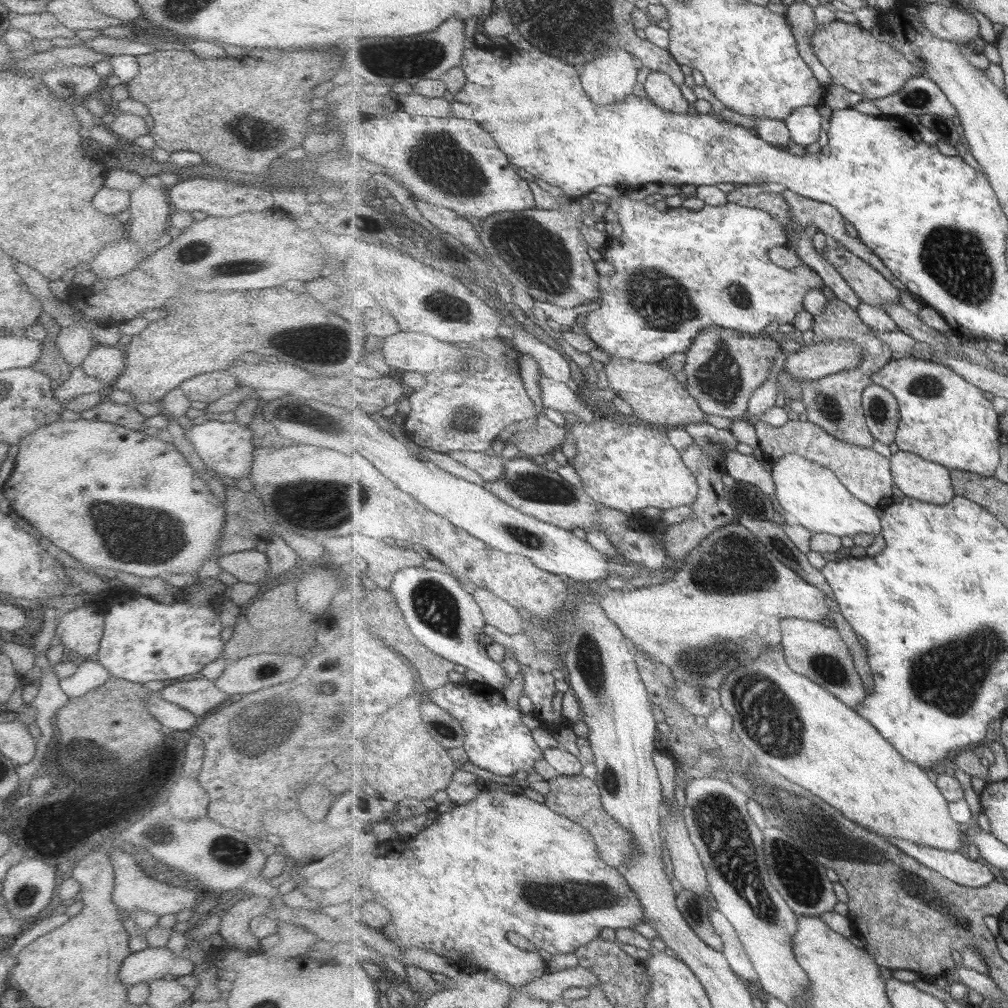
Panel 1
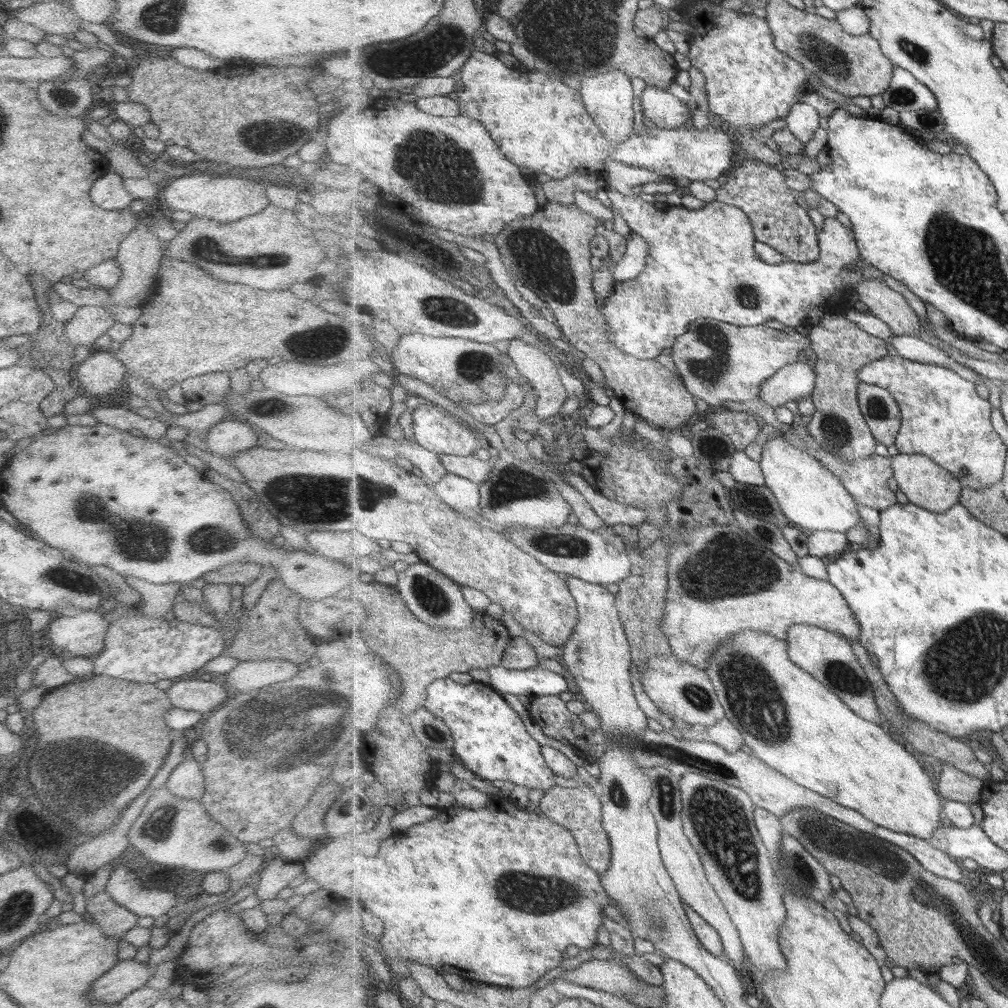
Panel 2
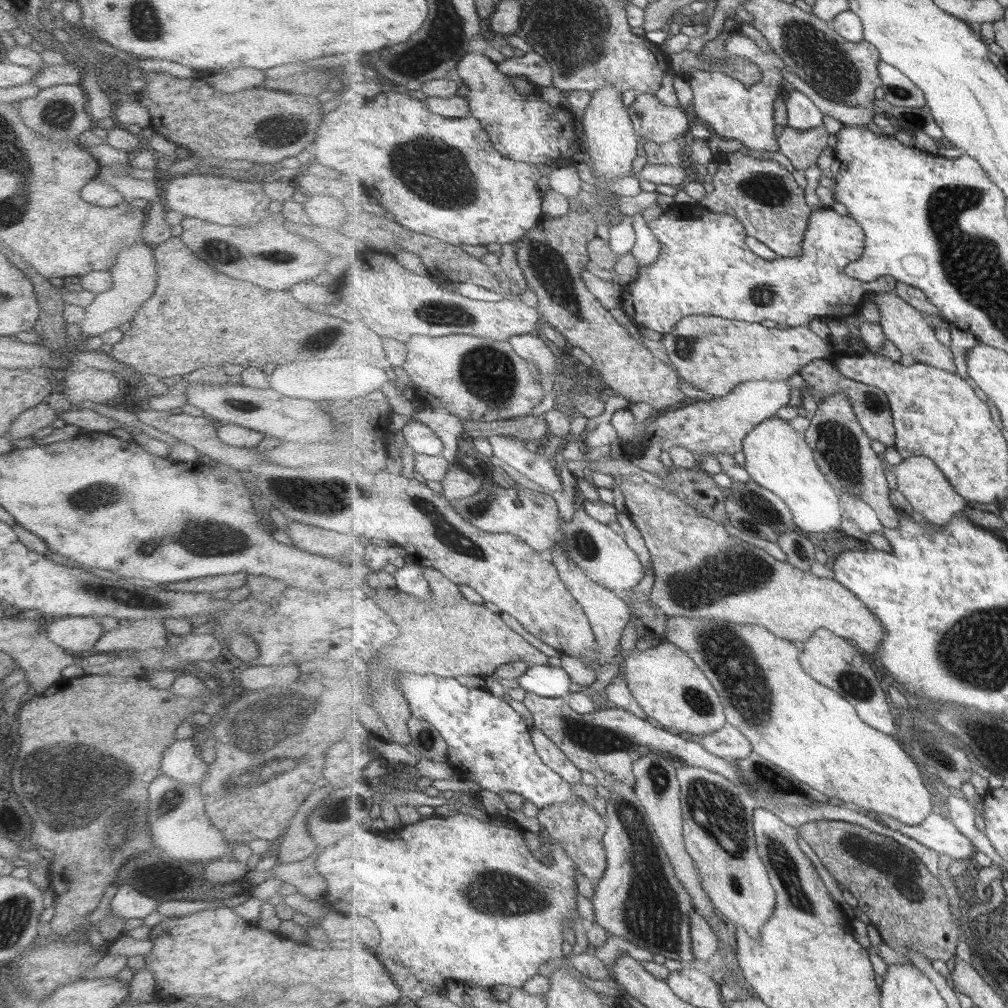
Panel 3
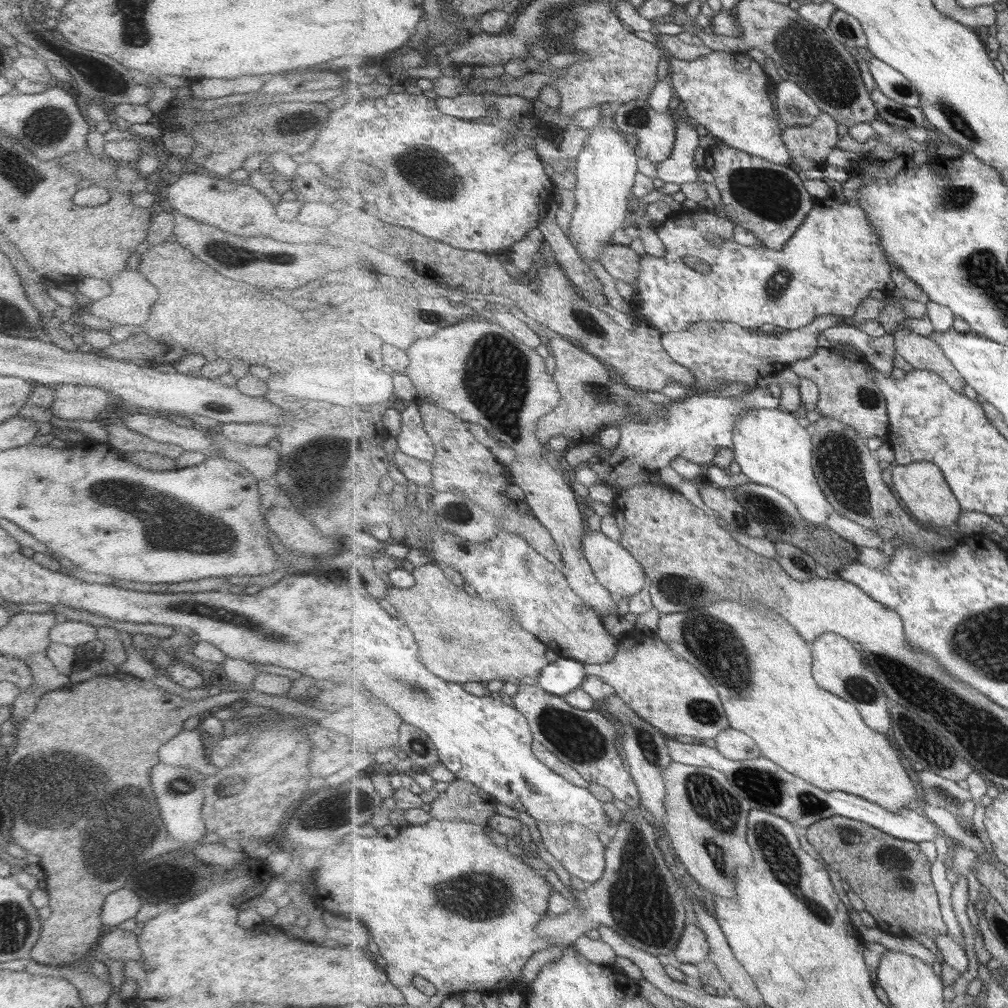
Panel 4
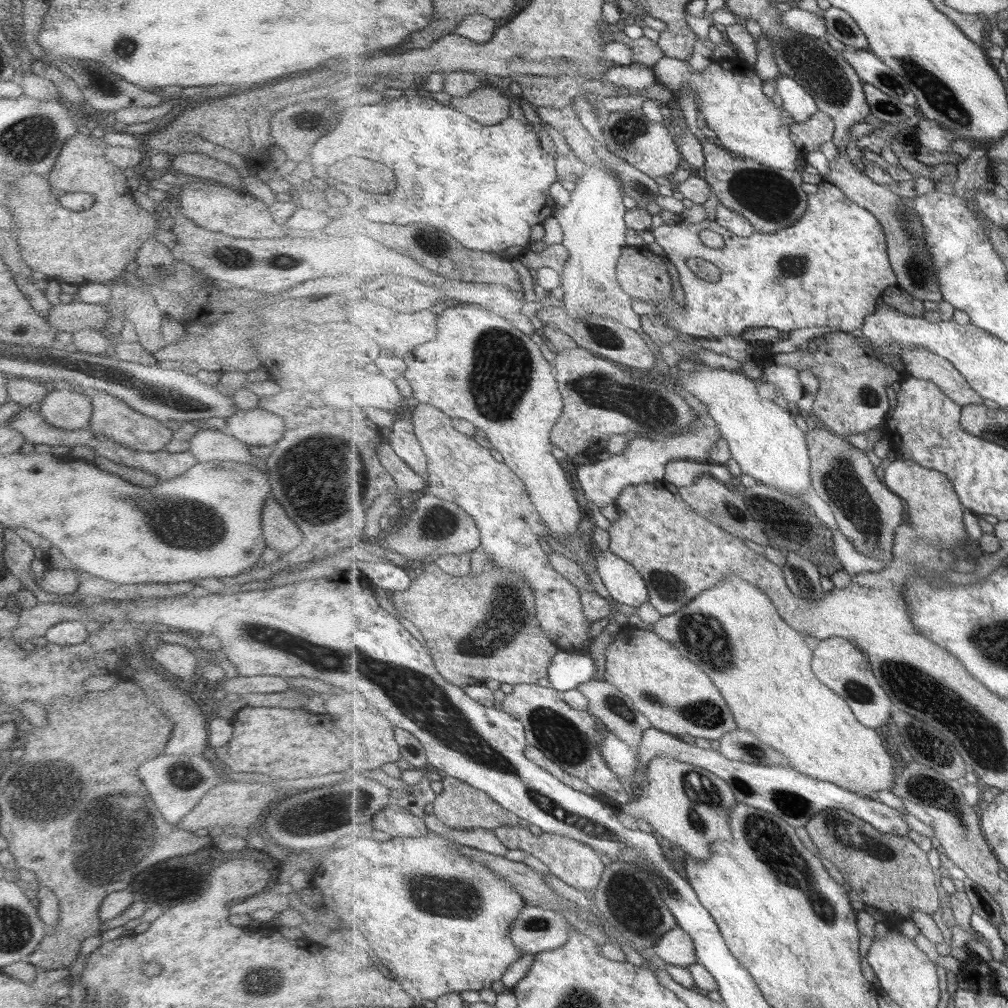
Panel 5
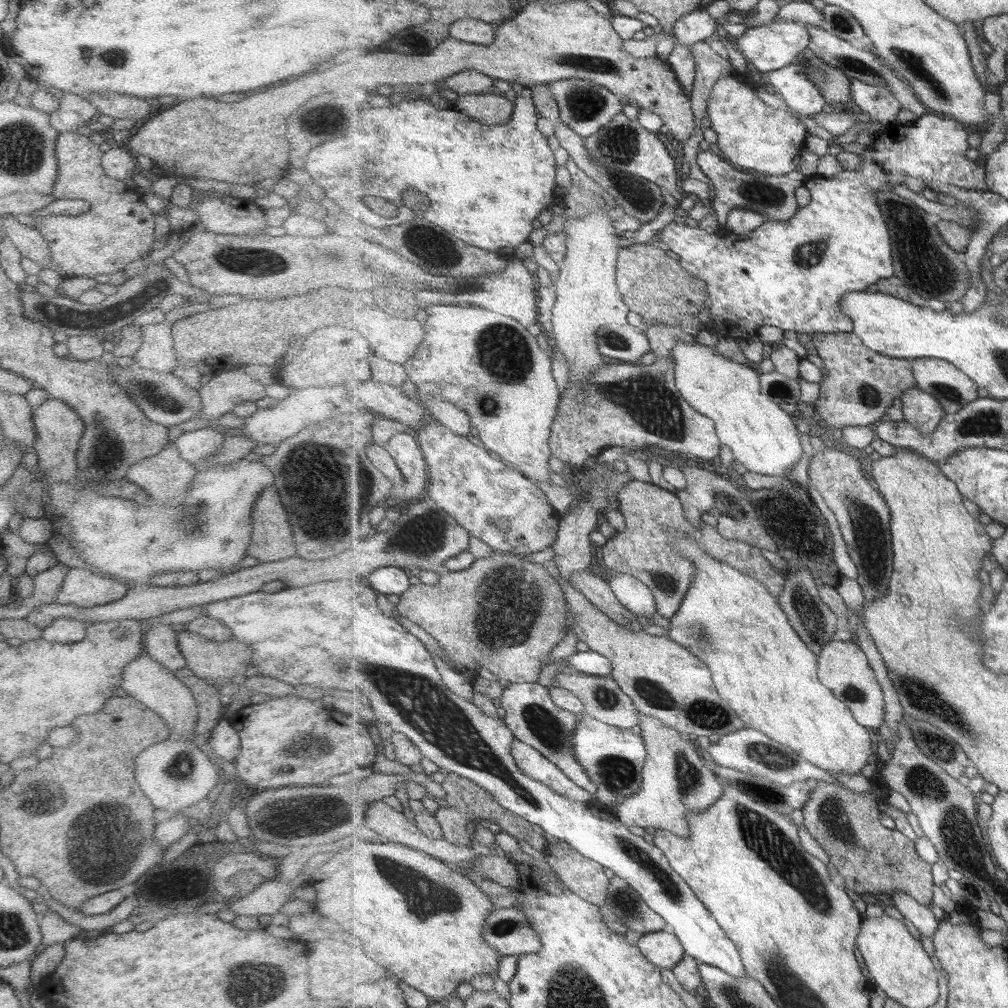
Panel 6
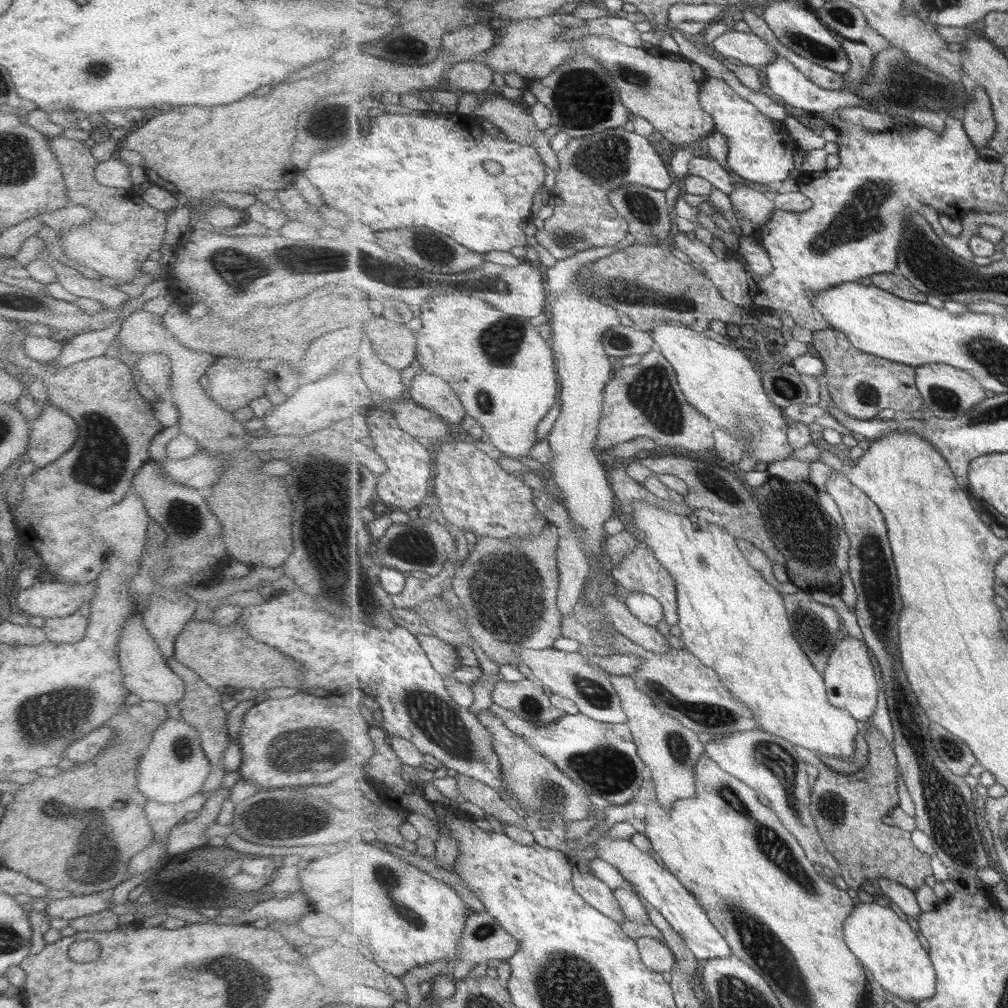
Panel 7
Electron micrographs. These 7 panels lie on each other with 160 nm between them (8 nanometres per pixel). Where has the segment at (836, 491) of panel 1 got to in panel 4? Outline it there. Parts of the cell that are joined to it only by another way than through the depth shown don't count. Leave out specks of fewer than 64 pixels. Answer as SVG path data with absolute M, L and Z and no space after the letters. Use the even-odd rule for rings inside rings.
M780 408L749 409L741 413L733 434L735 463L748 482L770 487L783 494L797 509L801 518L813 525L824 523L833 511L824 490L817 483L812 466L814 448L808 428L798 422L798 414Z

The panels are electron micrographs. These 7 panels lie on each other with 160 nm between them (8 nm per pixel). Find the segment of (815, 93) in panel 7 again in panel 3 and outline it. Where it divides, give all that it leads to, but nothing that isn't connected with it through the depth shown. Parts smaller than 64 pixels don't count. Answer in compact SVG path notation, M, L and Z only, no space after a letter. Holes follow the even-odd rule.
M790 92L785 101L788 114L787 125L797 130L811 130L823 125L821 110L803 92Z

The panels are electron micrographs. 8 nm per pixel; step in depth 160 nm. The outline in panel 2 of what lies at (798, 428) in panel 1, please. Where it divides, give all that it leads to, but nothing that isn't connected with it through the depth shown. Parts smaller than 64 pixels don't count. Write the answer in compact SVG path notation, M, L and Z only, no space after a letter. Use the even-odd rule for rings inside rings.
M766 424L762 425L763 428L756 441L757 445L765 446L767 440L771 440L771 438L783 438L783 440L787 440L789 444L793 444L795 448L807 452L809 456L813 456L813 458L825 464L825 467L829 468L831 472L838 476L841 483L848 489L848 492L852 494L853 498L855 498L855 501L862 502L863 504L880 511L887 510L897 504L897 496L895 496L895 492L889 488L889 478L895 474L891 457L885 458L885 456L877 456L877 454L875 454L869 459L849 463L847 461L841 461L841 458L837 457L836 454L831 454L829 453L829 450L821 448L821 445L817 443L817 440L809 435L809 430L807 430L805 425L791 426L791 432L788 431L786 434L777 431L777 428L773 428L773 426Z

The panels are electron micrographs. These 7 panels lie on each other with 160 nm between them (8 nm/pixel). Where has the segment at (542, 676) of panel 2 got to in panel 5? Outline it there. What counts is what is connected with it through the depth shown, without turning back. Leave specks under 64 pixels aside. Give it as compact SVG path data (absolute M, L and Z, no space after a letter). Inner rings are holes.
M559 651L550 666L548 680L559 692L579 688L596 678L598 666L591 654L583 651Z

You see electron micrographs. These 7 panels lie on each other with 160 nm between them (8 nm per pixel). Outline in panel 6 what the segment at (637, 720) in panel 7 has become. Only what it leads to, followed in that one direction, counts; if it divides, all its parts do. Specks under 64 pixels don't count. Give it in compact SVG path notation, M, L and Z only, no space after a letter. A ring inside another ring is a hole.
M639 713L640 727L648 756L644 766L641 790L615 807L614 813L627 827L665 829L688 837L689 813L700 813L714 805L724 795L717 774L705 762L705 752L686 733L672 729L662 720Z

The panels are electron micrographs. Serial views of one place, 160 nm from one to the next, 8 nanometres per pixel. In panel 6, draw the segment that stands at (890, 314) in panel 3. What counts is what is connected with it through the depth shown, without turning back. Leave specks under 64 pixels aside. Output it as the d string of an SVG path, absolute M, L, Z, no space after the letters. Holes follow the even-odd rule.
M913 359L918 388L932 394L947 415L979 399L979 385L956 365L941 359Z

